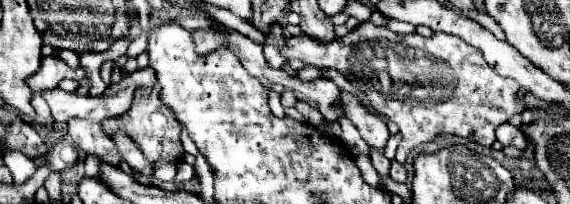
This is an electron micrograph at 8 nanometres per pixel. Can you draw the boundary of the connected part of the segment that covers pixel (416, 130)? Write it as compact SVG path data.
M364 22L330 44L314 42L306 38L306 34L290 36L282 56L286 60L302 60L306 66L316 66L320 70L334 68L342 72L362 94L366 94L372 108L386 114L400 128L402 142L396 160L402 162L410 150L446 134L492 146L494 130L508 122L510 116L524 110L524 102L516 98L520 88L518 82L494 74L478 48L466 44L458 36L442 32L430 38L418 34L398 36L386 28Z

